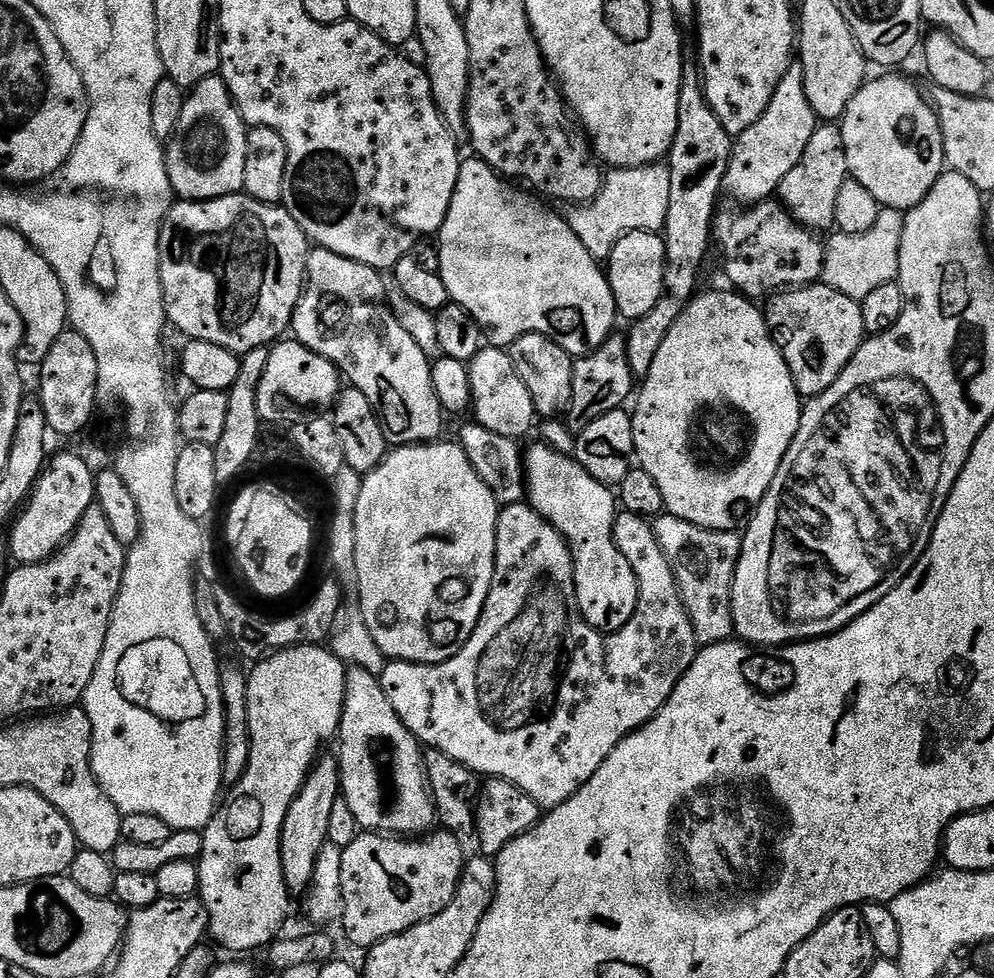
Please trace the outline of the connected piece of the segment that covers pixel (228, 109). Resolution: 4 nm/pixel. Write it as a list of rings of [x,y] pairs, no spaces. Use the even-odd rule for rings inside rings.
[[[219,75],[191,89],[184,97],[182,118],[178,118],[178,126],[164,150],[173,193],[180,200],[213,200],[243,193],[249,131]]]

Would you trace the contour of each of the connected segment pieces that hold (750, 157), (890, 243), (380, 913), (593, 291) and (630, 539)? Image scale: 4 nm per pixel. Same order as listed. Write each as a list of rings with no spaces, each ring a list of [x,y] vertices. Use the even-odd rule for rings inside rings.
[[[794,62],[786,70],[782,82],[778,82],[778,90],[774,90],[774,98],[770,106],[766,106],[766,114],[762,114],[750,130],[742,130],[742,134],[733,139],[723,191],[737,196],[744,206],[773,199],[779,193],[786,174],[790,174],[790,170],[798,166],[798,158],[806,154],[806,146],[810,146],[810,138],[814,138],[817,127],[816,115],[806,98],[802,66]]]
[[[881,207],[878,222],[866,234],[842,234],[833,231],[824,245],[824,274],[822,283],[846,294],[857,302],[864,300],[873,290],[897,283],[900,274],[900,247],[904,216],[896,208]]]
[[[447,830],[429,831],[419,838],[393,838],[387,834],[361,834],[342,850],[342,917],[344,932],[356,948],[373,948],[391,936],[402,934],[430,918],[434,918],[456,896],[456,888],[464,875],[465,845]]]
[[[461,159],[458,182],[454,186],[454,198],[450,198],[450,210],[446,210],[446,218],[438,233],[438,241],[440,240],[438,271],[442,282],[446,282],[449,301],[460,308],[465,308],[471,314],[476,325],[480,327],[483,339],[493,348],[507,349],[515,340],[526,334],[542,334],[554,342],[558,342],[558,346],[562,346],[562,350],[569,352],[573,358],[589,356],[591,352],[598,350],[598,346],[602,346],[602,342],[606,342],[608,336],[613,335],[615,328],[612,327],[615,326],[616,320],[618,321],[616,303],[614,294],[610,290],[607,271],[590,254],[590,250],[586,250],[586,246],[582,246],[578,234],[574,234],[574,230],[570,230],[567,219],[561,213],[559,216],[558,213],[551,212],[547,208],[549,205],[543,199],[537,198],[531,191],[521,190],[515,183],[509,182],[499,172],[495,172],[485,160],[471,159]]]
[[[527,502],[505,504],[500,509],[496,527],[494,578],[474,634],[470,634],[470,638],[464,643],[462,650],[458,650],[458,654],[454,654],[454,658],[450,658],[446,662],[411,664],[405,660],[394,660],[385,663],[380,675],[380,685],[382,690],[386,690],[386,698],[390,698],[390,706],[394,706],[398,718],[402,718],[404,725],[412,731],[413,736],[420,741],[421,745],[437,748],[442,754],[454,758],[454,762],[462,762],[462,766],[466,766],[471,772],[477,773],[481,777],[505,780],[518,786],[523,792],[530,794],[530,798],[534,798],[534,802],[542,810],[551,810],[562,806],[571,796],[578,794],[578,790],[582,786],[586,786],[586,782],[590,782],[590,778],[594,778],[594,770],[598,770],[598,766],[602,766],[602,762],[606,762],[606,758],[610,758],[614,746],[618,746],[618,742],[622,742],[622,738],[626,738],[631,732],[637,732],[643,724],[654,718],[654,714],[658,714],[658,710],[662,710],[662,706],[670,698],[674,686],[678,686],[682,674],[686,674],[686,670],[694,662],[698,651],[694,626],[690,622],[688,611],[684,609],[684,603],[680,597],[674,574],[670,570],[670,564],[666,562],[666,556],[662,554],[662,548],[658,546],[658,538],[654,538],[651,523],[643,516],[621,511],[617,515],[616,525],[612,532],[616,536],[618,550],[626,558],[626,562],[630,562],[637,580],[640,581],[638,606],[634,610],[630,622],[618,629],[617,632],[605,634],[596,628],[591,628],[579,614],[573,614],[569,618],[568,624],[555,624],[552,620],[520,620],[535,592],[548,592],[551,588],[557,588],[560,592],[571,593],[573,591],[572,551],[568,548],[563,536],[558,534],[558,530],[554,530],[554,526],[550,526],[550,522],[542,519],[532,509],[531,504]]]

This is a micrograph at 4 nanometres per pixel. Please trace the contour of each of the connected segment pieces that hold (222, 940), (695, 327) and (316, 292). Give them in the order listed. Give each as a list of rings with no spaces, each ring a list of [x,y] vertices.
[[[299,644],[293,648],[283,648],[280,652],[274,652],[271,656],[265,656],[264,659],[255,661],[251,665],[248,677],[248,693],[246,702],[248,703],[248,741],[250,742],[250,760],[242,778],[234,785],[231,785],[233,800],[229,804],[221,803],[212,813],[212,821],[203,828],[202,850],[198,867],[200,870],[200,891],[198,899],[204,903],[208,911],[208,931],[211,939],[216,939],[224,948],[229,948],[232,952],[252,952],[263,950],[281,935],[280,927],[284,924],[284,919],[288,916],[288,899],[290,893],[286,886],[286,878],[282,874],[282,854],[280,853],[280,835],[282,826],[286,822],[286,814],[290,810],[290,802],[302,790],[306,782],[308,772],[316,763],[321,755],[324,743],[328,739],[335,737],[340,730],[340,719],[342,718],[342,706],[344,705],[344,695],[346,694],[346,665],[343,660],[339,660],[327,647],[318,644]]]
[[[735,290],[728,292],[701,291],[695,300],[689,302],[682,318],[670,326],[670,334],[666,334],[666,342],[658,349],[654,358],[654,366],[650,366],[650,374],[639,385],[636,400],[636,412],[631,413],[632,429],[634,430],[635,459],[639,467],[654,478],[658,491],[662,493],[662,502],[667,515],[677,516],[699,528],[722,530],[731,532],[737,527],[736,523],[747,521],[756,505],[762,502],[766,490],[770,490],[770,482],[774,482],[774,474],[778,474],[778,466],[782,466],[782,458],[786,450],[790,450],[790,442],[794,442],[794,434],[798,434],[800,414],[802,411],[802,397],[796,389],[794,378],[786,366],[786,358],[780,352],[772,332],[768,328],[765,313],[760,312],[755,303],[747,296],[741,296]]]
[[[313,247],[308,253],[308,278],[292,315],[290,332],[299,344],[330,361],[342,373],[343,379],[344,376],[348,379],[351,387],[366,394],[389,445],[431,444],[441,439],[446,413],[438,402],[438,394],[434,394],[432,360],[422,346],[402,330],[402,322],[398,322],[388,305],[384,276],[377,269],[342,258],[342,254],[334,254],[325,248]]]

